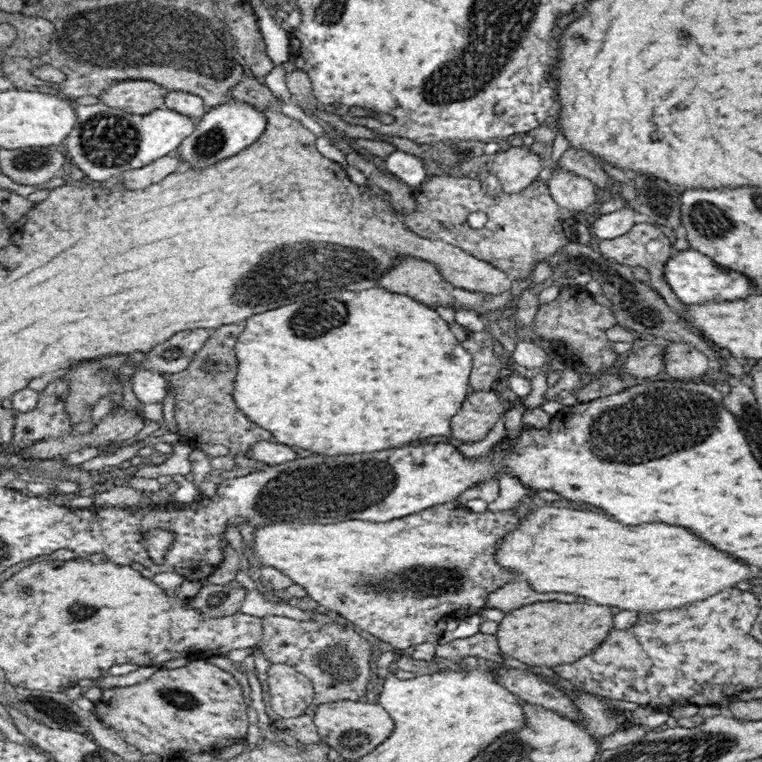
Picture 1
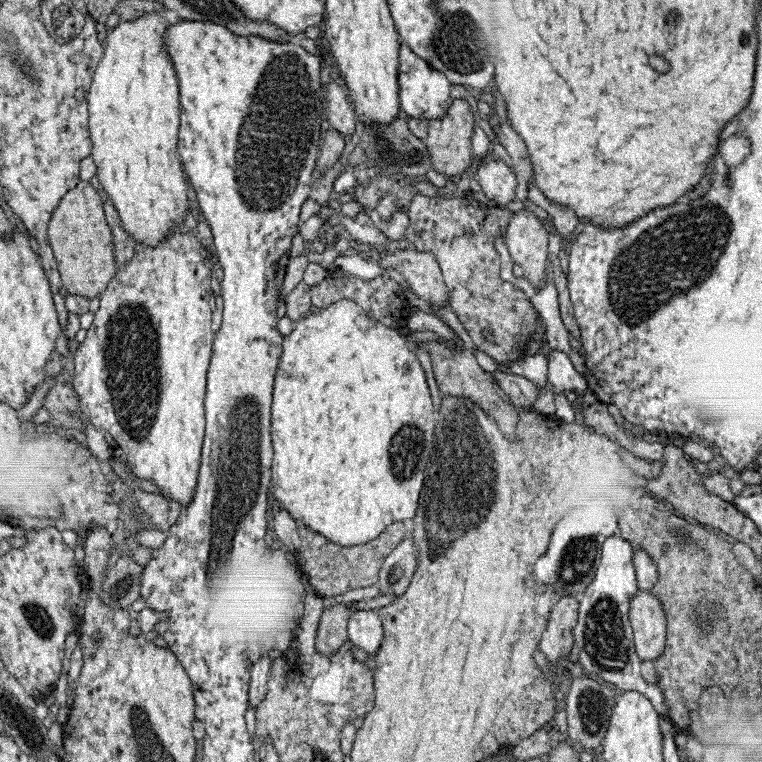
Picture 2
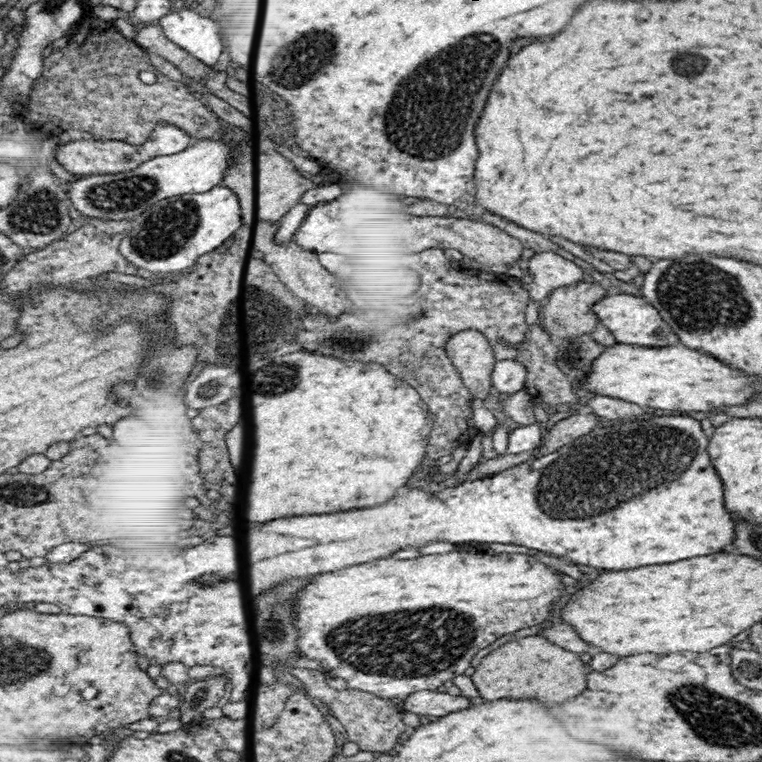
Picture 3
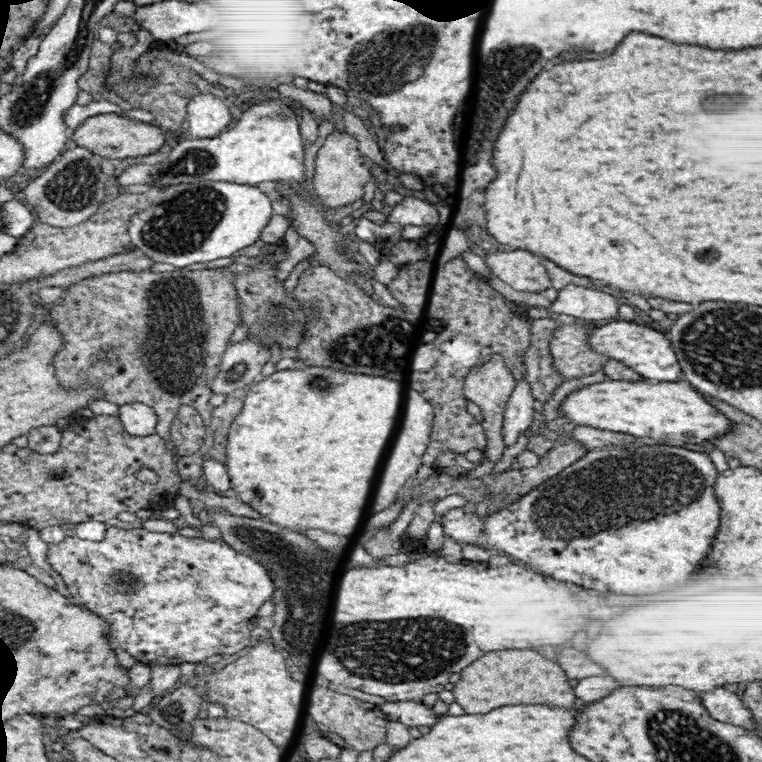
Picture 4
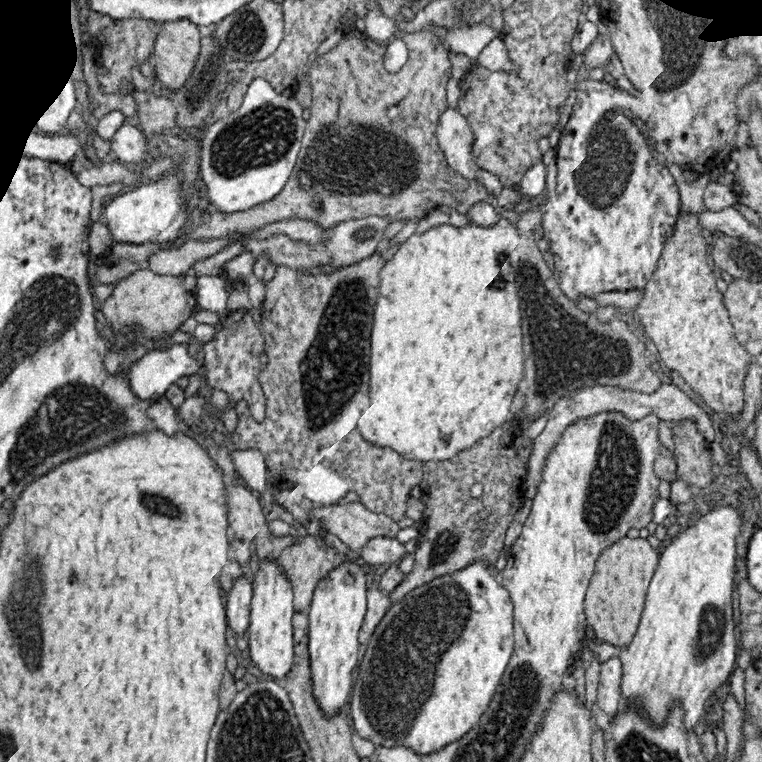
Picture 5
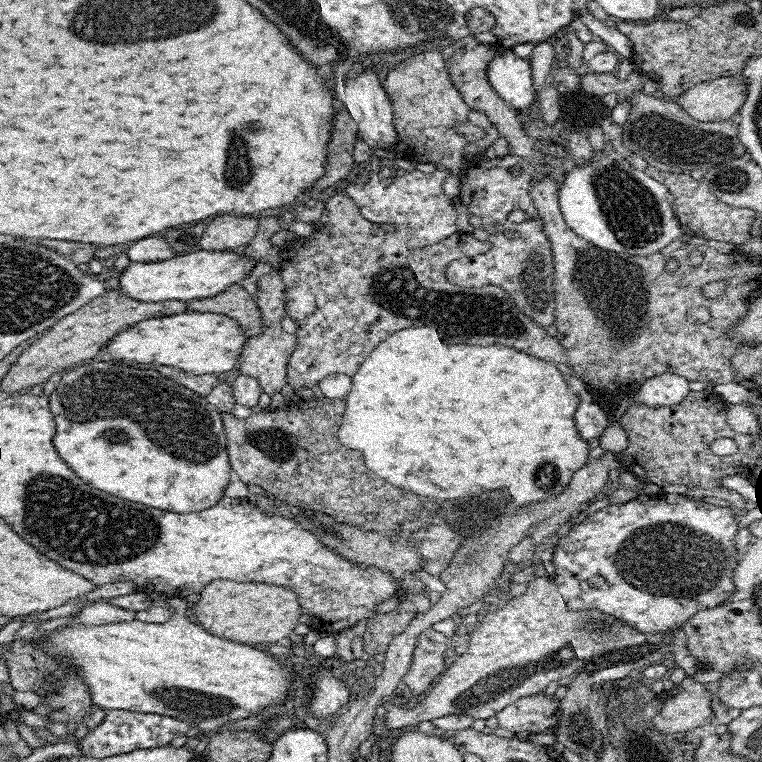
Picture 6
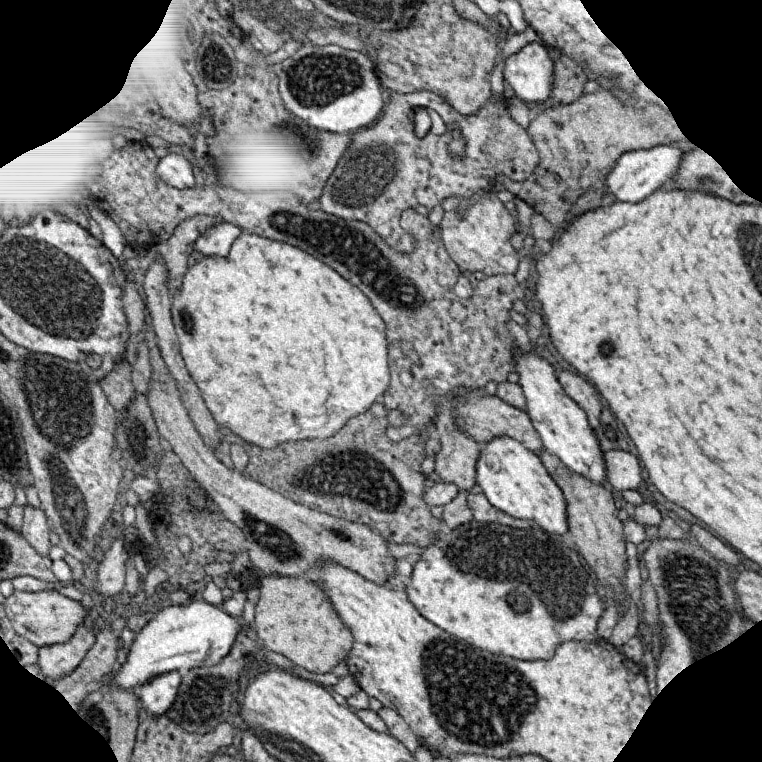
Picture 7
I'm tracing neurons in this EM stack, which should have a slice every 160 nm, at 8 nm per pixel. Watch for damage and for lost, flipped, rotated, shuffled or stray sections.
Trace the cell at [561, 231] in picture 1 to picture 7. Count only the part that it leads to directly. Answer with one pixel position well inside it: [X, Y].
[463, 344]

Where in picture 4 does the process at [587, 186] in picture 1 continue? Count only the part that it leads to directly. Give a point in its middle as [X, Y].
[584, 305]

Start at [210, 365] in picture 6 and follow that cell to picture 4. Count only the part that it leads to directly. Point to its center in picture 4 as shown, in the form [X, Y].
[667, 410]

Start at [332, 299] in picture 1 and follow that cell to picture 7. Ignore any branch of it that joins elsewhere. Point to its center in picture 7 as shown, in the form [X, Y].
[280, 347]

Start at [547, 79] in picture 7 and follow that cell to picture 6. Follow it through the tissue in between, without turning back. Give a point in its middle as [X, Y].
[509, 77]

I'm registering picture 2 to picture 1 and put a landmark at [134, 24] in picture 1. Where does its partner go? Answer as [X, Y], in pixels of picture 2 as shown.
[715, 606]

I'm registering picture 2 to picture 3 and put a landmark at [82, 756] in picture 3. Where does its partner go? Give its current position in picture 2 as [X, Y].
[55, 720]

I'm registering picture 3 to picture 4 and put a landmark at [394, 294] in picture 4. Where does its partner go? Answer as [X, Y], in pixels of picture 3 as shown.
[340, 284]

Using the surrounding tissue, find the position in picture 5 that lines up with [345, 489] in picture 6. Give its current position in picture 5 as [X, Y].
[508, 464]

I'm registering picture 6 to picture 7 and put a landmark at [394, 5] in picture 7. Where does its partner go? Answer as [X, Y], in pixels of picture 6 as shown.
[642, 118]

